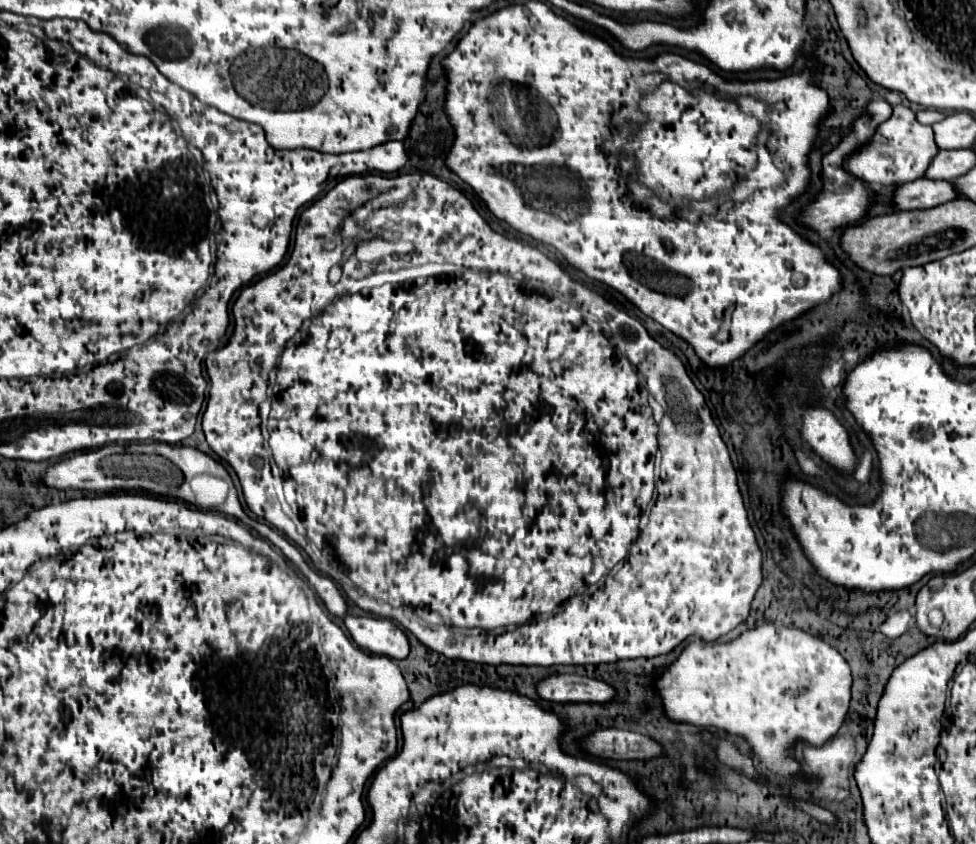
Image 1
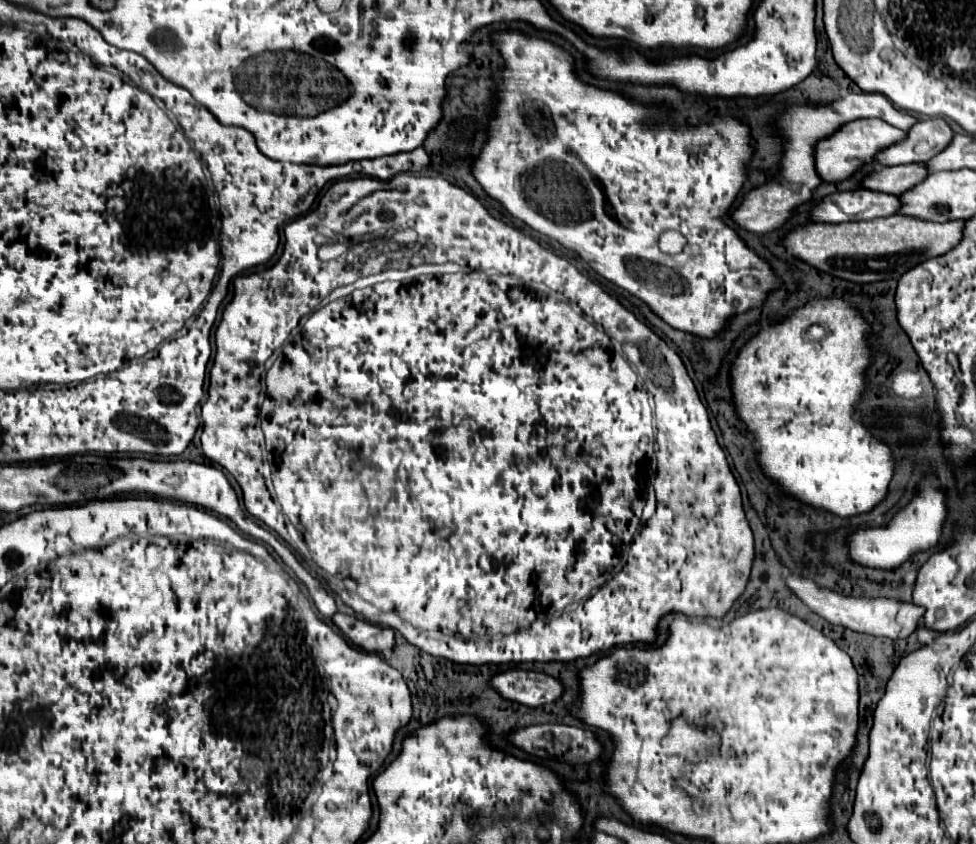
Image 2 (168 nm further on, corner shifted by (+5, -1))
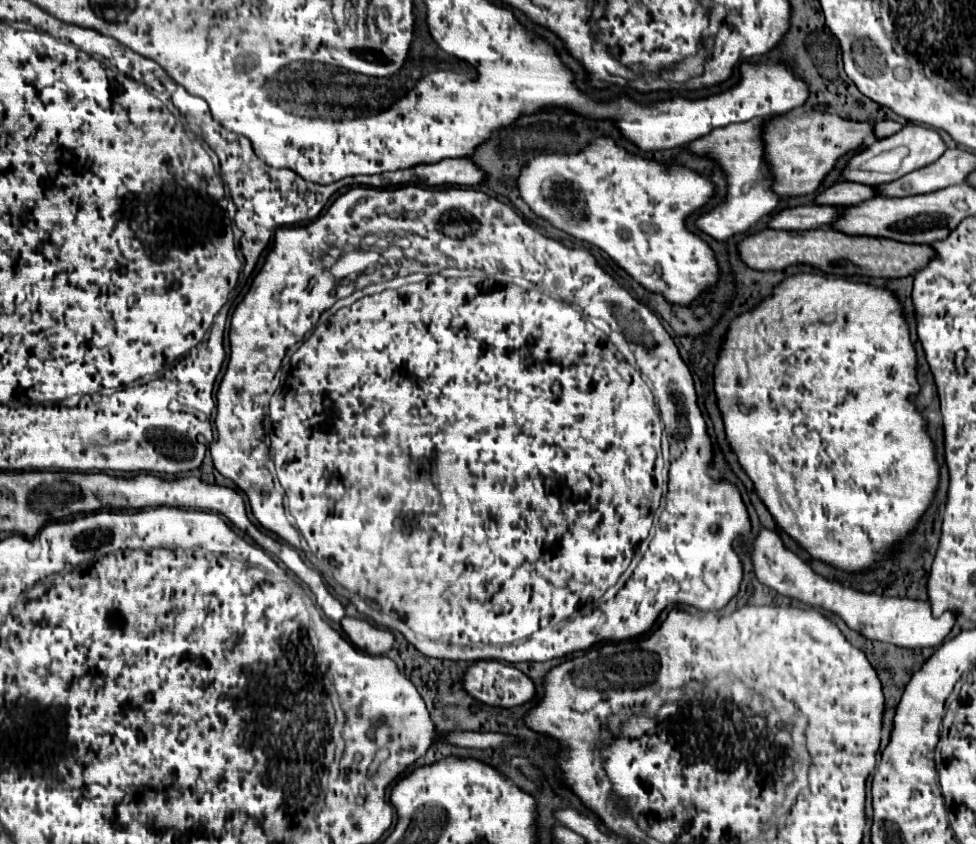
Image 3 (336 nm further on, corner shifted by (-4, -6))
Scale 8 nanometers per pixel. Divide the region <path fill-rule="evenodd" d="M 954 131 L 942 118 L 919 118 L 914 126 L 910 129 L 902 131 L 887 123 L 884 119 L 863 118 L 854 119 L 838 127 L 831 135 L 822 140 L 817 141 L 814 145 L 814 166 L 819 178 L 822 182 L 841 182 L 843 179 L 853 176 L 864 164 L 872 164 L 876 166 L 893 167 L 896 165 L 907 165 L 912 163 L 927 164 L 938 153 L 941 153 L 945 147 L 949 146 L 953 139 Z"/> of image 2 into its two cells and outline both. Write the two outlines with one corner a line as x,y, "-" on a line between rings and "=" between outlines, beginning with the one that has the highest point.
854,119
838,127
831,135
817,141
814,145
814,166
822,182
841,182
853,176
864,164
872,164
879,150
906,138
906,131
894,127
884,119
=
919,118
906,138
875,154
873,165
893,167
912,163
927,164
953,139
954,131
942,118

